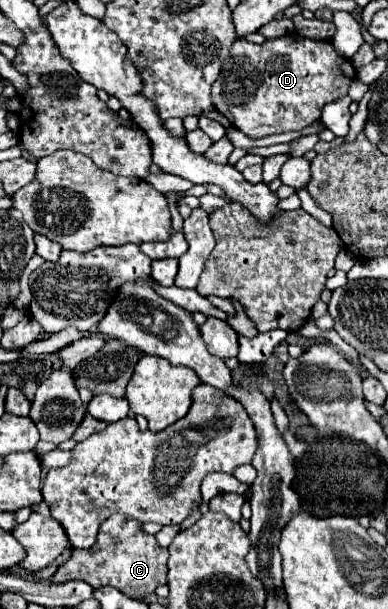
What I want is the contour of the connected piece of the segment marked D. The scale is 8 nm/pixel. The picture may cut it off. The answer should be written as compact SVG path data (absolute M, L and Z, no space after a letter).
M286 33L278 39L268 39L264 45L254 45L246 39L236 39L230 49L230 57L222 63L220 71L220 77L212 83L212 103L234 127L238 127L244 135L252 139L306 129L308 125L320 119L322 107L346 95L350 83L356 79L352 63L338 55L330 41L306 39L296 33Z

